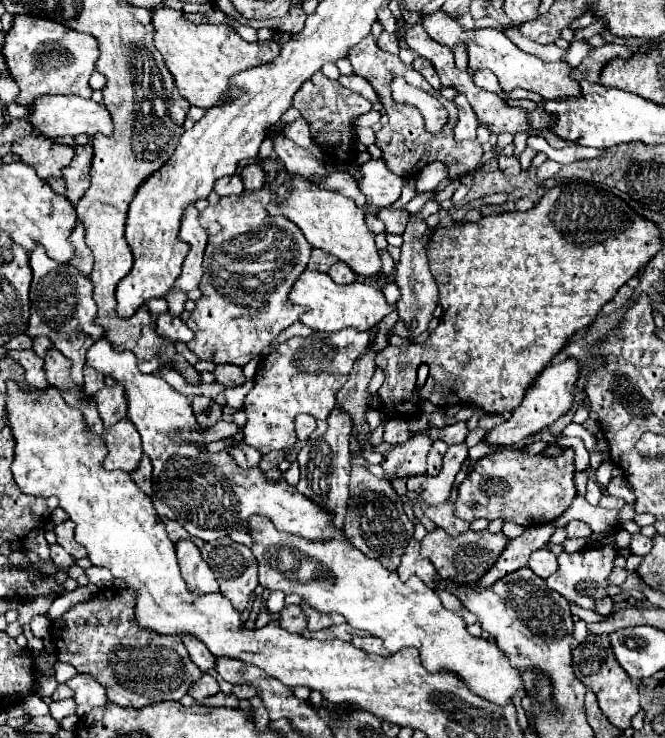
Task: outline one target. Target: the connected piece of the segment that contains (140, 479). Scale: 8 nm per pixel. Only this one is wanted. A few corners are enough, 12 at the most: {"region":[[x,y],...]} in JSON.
{"region":[[142,456],[130,476],[144,494],[152,494],[150,458]]}

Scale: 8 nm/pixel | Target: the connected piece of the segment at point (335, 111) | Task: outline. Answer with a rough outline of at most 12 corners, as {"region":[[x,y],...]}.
{"region":[[316,72],[294,96],[314,142],[352,158],[360,94]]}

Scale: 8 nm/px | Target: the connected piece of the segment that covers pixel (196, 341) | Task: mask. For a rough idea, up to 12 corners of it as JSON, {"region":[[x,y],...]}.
{"region":[[274,194],[200,212],[198,360],[244,366],[302,314],[312,246]]}

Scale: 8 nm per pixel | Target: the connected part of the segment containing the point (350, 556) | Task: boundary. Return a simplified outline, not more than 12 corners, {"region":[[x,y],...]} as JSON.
{"region":[[266,516],[246,528],[262,588],[418,648],[504,706],[524,688],[420,578]]}

